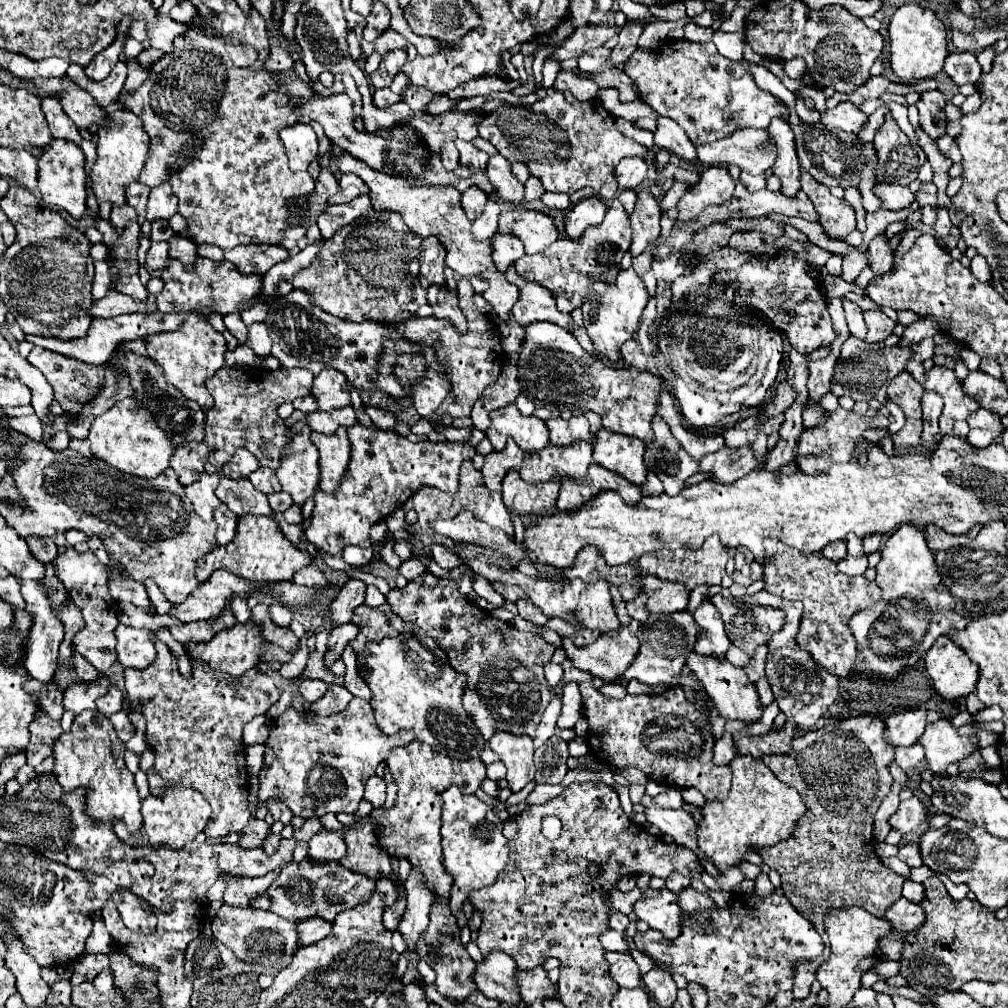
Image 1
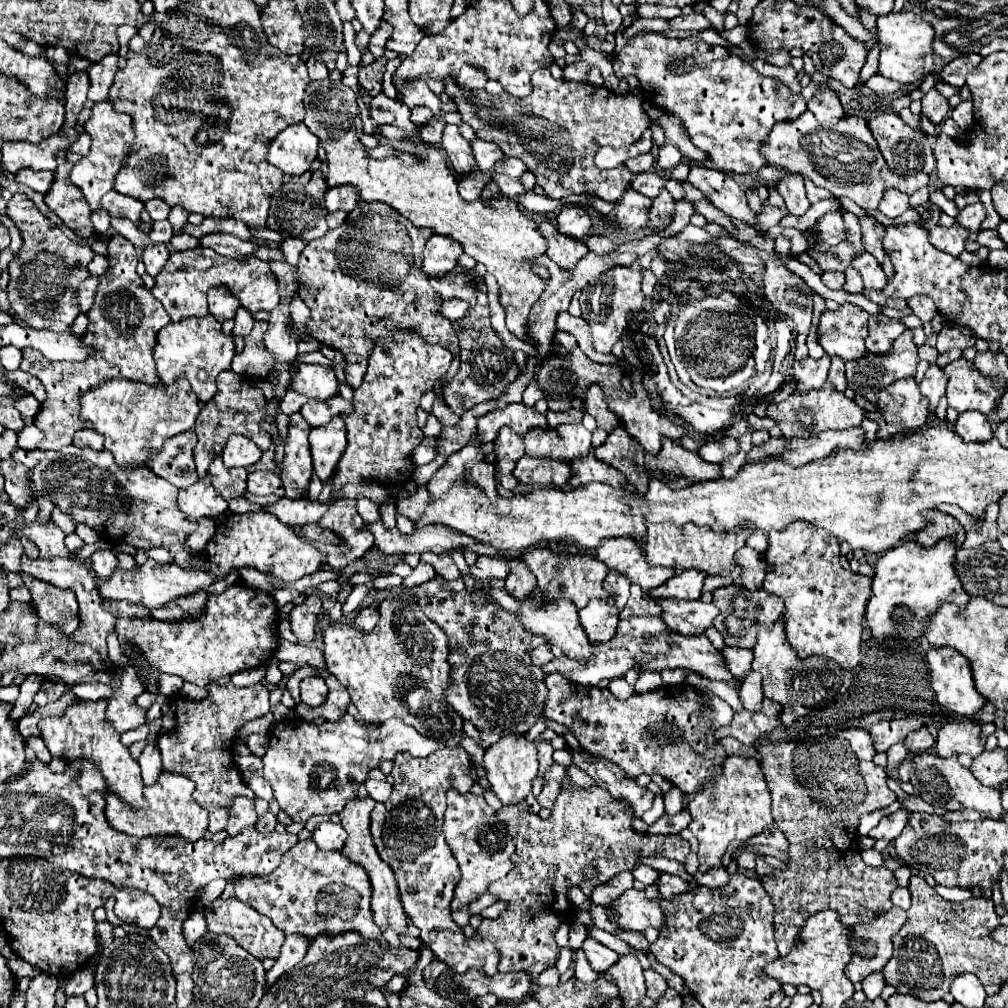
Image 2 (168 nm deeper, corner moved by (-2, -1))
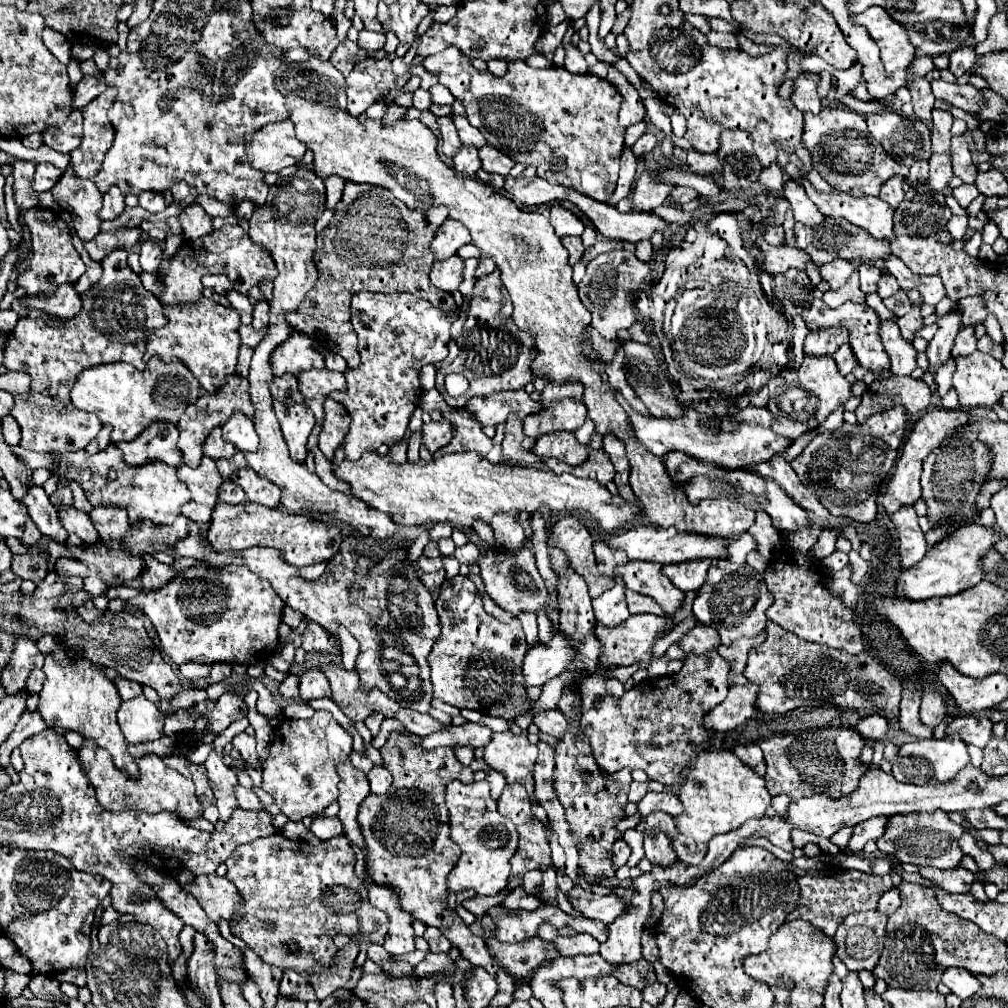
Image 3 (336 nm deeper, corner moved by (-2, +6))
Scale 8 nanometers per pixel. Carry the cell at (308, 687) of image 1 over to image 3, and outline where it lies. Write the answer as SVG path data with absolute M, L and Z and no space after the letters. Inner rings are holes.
M306 671L300 677L300 697L302 701L310 701L310 699L320 699L320 697L332 697L328 679L322 675L322 671Z

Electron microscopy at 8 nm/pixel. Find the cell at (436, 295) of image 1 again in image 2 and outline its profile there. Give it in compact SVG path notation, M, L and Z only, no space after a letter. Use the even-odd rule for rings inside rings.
M456 266L454 270L450 270L450 274L444 274L442 278L430 278L430 284L442 296L442 300L459 298L467 301L472 307L477 300L474 290L476 278L478 278L476 270L466 270Z

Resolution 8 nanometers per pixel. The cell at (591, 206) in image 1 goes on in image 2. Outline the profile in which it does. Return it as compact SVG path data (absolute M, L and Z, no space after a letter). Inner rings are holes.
M570 206L570 208L564 208L558 218L556 218L556 228L558 232L566 234L566 236L572 236L576 240L582 240L588 230L590 230L590 216L586 214L584 208L576 208L576 206Z

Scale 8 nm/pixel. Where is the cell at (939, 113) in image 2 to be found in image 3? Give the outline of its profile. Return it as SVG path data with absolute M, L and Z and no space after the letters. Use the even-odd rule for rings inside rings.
M934 79L932 81L932 93L936 99L946 101L952 107L960 107L972 115L982 105L982 95L972 85L956 85L956 83L946 83L942 79Z

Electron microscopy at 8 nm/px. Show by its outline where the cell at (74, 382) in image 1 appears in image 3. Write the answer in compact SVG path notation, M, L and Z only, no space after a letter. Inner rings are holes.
M116 249L110 255L106 255L106 259L102 259L102 267L104 267L102 279L82 295L82 303L84 303L82 311L74 319L68 319L64 327L50 329L44 321L18 319L14 331L8 333L8 341L4 347L4 367L8 371L24 371L32 377L32 399L24 401L22 397L16 395L16 405L12 411L12 417L18 421L22 429L20 445L24 449L40 451L40 453L84 449L98 435L98 431L102 429L102 423L98 417L84 415L82 411L78 411L74 403L70 401L70 389L78 373L82 373L86 367L94 367L102 363L120 363L120 361L130 363L136 369L146 367L142 361L146 339L156 327L166 325L166 315L158 299L154 299L154 295L144 289L144 285L140 283L140 277L128 267L126 255L128 253L124 249Z

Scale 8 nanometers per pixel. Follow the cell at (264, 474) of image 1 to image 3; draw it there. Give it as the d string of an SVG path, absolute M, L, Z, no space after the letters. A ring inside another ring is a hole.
M242 469L232 475L232 481L244 489L246 501L260 503L264 507L278 507L282 491L278 485L274 485L268 479L262 479L260 475L254 473L254 469Z

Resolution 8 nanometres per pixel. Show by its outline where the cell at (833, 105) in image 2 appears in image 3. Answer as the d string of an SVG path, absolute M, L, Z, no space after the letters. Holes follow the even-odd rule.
M816 73L798 75L796 89L792 93L792 101L802 113L818 115L822 111L822 99L818 95L818 81L820 81L820 75Z

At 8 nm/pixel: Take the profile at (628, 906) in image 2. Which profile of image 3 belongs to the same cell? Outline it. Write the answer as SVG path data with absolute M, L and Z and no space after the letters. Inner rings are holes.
M574 887L570 891L570 903L574 909L578 909L584 917L588 919L598 919L604 923L612 923L614 919L618 919L618 915L626 913L632 903L624 897L618 895L596 895L596 893L588 893L582 887Z

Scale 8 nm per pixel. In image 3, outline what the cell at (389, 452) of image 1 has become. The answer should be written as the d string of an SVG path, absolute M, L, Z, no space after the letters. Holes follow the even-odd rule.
M362 291L352 299L352 325L358 335L360 365L346 371L348 389L330 395L342 403L352 419L344 439L346 459L360 459L364 451L376 451L380 445L394 447L406 437L408 421L420 405L420 369L438 363L448 355L450 325L458 313L444 313L406 293L370 293Z

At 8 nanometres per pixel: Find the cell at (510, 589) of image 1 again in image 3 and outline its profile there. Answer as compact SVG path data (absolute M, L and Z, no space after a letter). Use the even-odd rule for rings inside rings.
M466 543L464 547L458 547L454 553L452 553L460 563L466 563L466 565L474 565L480 561L482 553L480 549L474 545L474 543Z

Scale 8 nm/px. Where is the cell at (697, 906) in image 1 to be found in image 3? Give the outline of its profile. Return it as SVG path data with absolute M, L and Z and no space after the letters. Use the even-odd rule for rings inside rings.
M650 831L644 835L644 851L646 859L658 867L670 867L678 861L674 849L670 847L670 839L660 831Z

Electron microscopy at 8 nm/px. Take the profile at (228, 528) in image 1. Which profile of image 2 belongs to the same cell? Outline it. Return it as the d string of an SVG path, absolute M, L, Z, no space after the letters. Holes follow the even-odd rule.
M202 518L202 520L198 522L198 528L194 530L194 534L190 534L190 538L186 538L186 548L202 550L202 548L208 544L208 540L214 536L214 532L218 530L220 524L222 524L222 522L216 524L212 518Z

